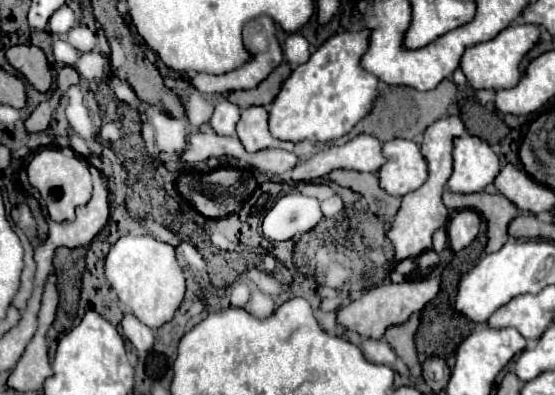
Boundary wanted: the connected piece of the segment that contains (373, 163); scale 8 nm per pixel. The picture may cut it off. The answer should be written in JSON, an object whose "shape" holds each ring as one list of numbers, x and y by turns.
{"shape":[[358,134,356,138,348,140,342,146,324,148,318,154,314,154,310,160,296,164,294,170,292,170,292,180,294,182,310,182,310,180,316,180,316,178,322,178,322,176,330,174,330,170,336,170,336,168,348,168,348,170,358,170,358,172,378,172,382,162,384,162,384,156,382,156,380,148,382,148,382,144,374,136]]}

